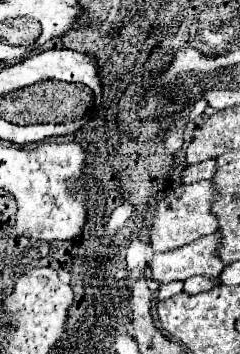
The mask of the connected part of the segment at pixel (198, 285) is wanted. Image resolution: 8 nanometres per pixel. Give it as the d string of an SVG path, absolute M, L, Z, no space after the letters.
M191 277L191 279L185 279L183 283L185 283L185 289L183 289L183 291L195 295L219 285L220 281L217 281L217 279L215 279L215 281L213 281L213 279L205 279L205 277Z

